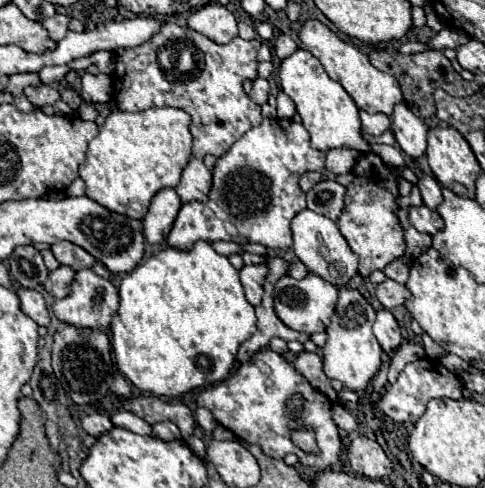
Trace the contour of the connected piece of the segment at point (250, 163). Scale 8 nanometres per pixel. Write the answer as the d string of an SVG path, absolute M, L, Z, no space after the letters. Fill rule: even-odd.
M264 118L262 124L250 128L218 158L212 170L214 186L208 194L208 202L184 204L166 236L166 244L176 250L190 250L196 240L230 240L236 244L260 242L272 250L290 248L290 220L296 212L306 208L298 180L308 170L322 170L324 160L326 152L318 152L310 146L310 134L302 124Z

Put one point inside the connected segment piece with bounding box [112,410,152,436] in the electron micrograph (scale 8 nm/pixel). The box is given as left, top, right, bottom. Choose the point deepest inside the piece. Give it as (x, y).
(123, 418)

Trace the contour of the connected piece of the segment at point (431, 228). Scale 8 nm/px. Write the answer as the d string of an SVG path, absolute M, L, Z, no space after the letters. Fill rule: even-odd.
M426 206L410 208L408 218L410 218L410 224L418 232L424 232L424 234L436 234L444 226L442 220L440 220L440 216L436 216L436 212L430 210L430 208L426 208Z

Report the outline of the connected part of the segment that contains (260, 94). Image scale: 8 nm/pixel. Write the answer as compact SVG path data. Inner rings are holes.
M256 78L254 80L254 86L252 86L252 100L256 104L266 104L268 102L268 92L270 92L270 86L268 86L268 80L264 78Z

